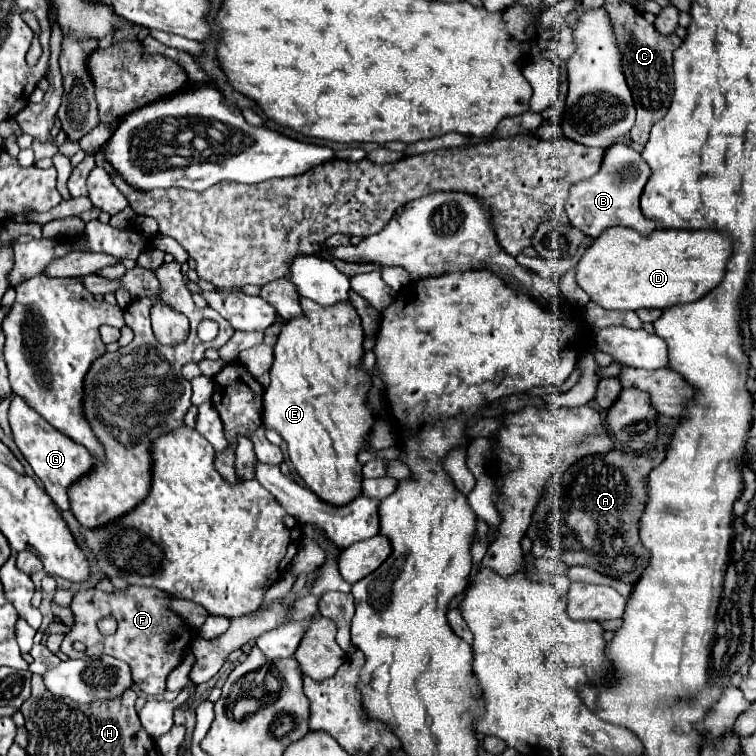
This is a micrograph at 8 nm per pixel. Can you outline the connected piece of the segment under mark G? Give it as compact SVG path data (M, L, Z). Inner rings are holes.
M20 396L12 398L8 418L10 418L10 428L12 428L12 434L14 434L14 442L20 448L20 452L24 454L24 458L28 460L28 464L32 466L34 474L42 480L44 490L48 492L48 496L52 498L52 502L60 510L68 510L70 504L68 504L66 490L70 488L72 482L76 482L80 476L90 472L90 468L94 464L90 452L84 446L78 446L72 438L66 438L66 434L54 430L54 426L50 426L50 422L46 422Z

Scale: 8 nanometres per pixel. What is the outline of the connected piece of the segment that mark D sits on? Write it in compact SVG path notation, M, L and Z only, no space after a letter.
M614 226L602 232L584 250L576 264L576 282L590 296L592 302L606 310L640 310L640 308L668 308L674 304L688 304L710 288L716 288L724 276L724 264L730 258L730 242L714 230L654 230L650 236L640 236L632 228Z

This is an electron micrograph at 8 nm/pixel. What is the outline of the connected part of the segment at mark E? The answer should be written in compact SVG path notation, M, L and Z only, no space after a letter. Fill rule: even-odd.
M300 298L302 316L288 320L274 344L274 364L270 368L270 386L264 390L264 414L262 424L266 430L274 430L288 444L288 456L304 484L320 496L324 502L342 506L360 496L362 466L356 460L358 450L366 446L366 434L370 432L374 418L366 408L366 394L370 390L370 376L364 374L358 364L364 354L360 316L350 300L336 302L334 306L318 306L314 300Z

